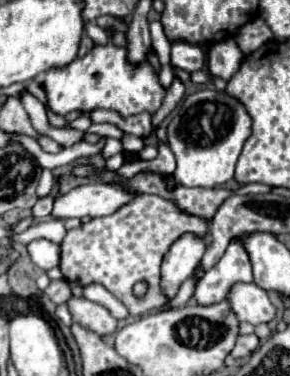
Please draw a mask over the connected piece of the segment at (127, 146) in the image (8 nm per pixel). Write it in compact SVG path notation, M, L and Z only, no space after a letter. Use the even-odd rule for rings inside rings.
M123 134L121 144L123 144L123 150L125 150L125 152L139 152L139 150L145 146L143 140L137 138L137 136L133 136L133 134Z

